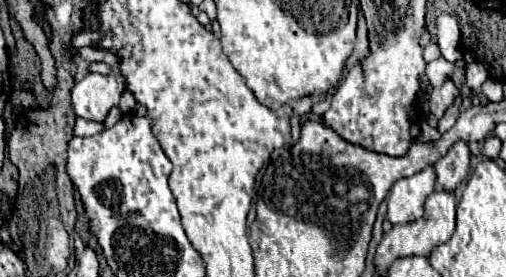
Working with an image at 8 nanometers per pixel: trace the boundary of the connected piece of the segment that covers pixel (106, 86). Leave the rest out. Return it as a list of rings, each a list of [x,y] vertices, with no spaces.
[[[88,73],[72,87],[72,109],[78,117],[102,123],[120,101],[120,89],[112,75]]]

